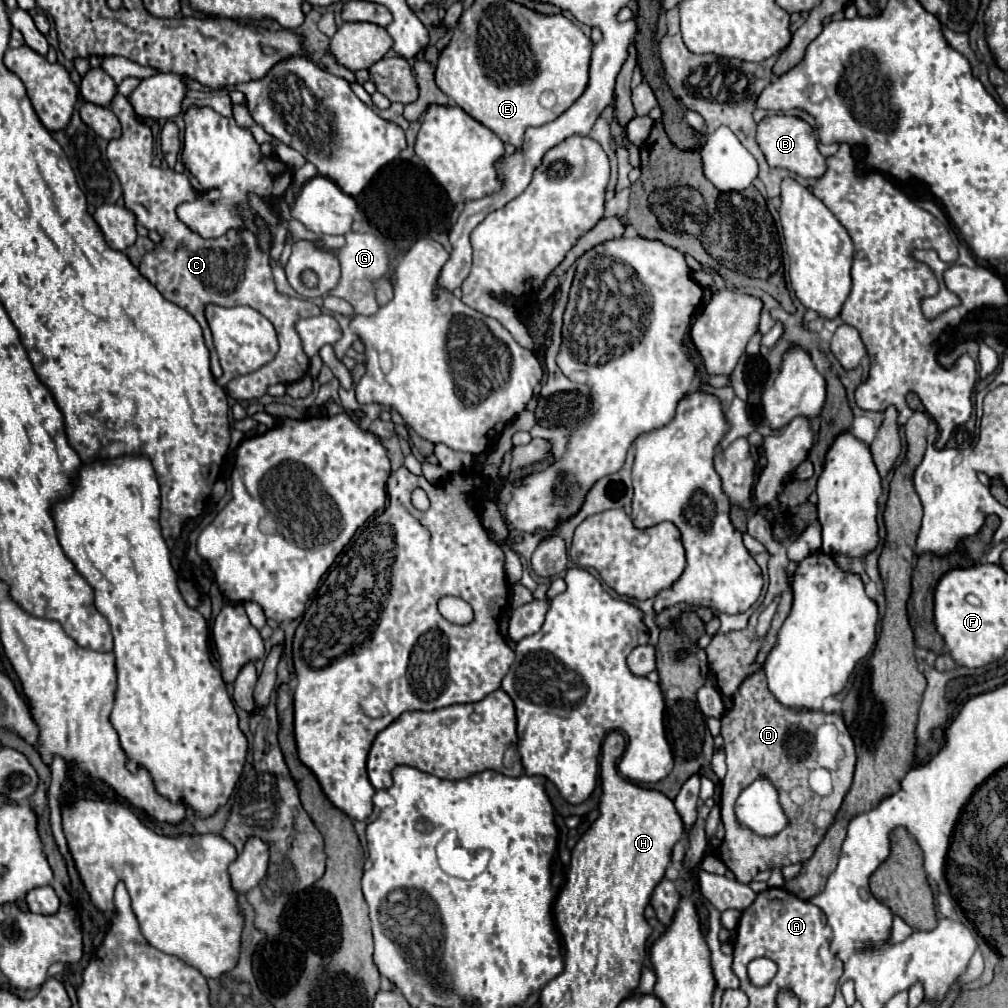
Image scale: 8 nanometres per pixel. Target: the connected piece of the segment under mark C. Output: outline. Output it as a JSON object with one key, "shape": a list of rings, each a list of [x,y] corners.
{"shape":[[[116,94],[110,108],[122,124],[122,134],[120,134],[120,138],[114,138],[108,142],[106,156],[122,184],[124,204],[136,216],[138,224],[142,224],[148,230],[156,230],[164,236],[162,246],[166,246],[166,250],[168,250],[168,246],[172,246],[172,252],[168,252],[170,258],[166,258],[168,272],[150,272],[148,276],[142,272],[142,276],[148,282],[158,284],[156,288],[166,300],[178,304],[180,308],[184,308],[198,320],[198,324],[204,330],[206,348],[210,350],[212,372],[220,372],[220,364],[218,364],[216,350],[212,350],[212,344],[210,344],[210,328],[204,320],[204,304],[206,302],[212,302],[218,306],[240,306],[240,304],[250,306],[272,322],[272,326],[278,334],[280,350],[272,362],[264,364],[262,368],[258,368],[246,376],[240,376],[238,380],[232,378],[228,382],[226,390],[234,400],[260,398],[266,394],[266,388],[272,384],[278,384],[278,382],[292,384],[292,382],[300,380],[308,372],[308,356],[302,350],[302,342],[300,342],[300,336],[298,336],[294,324],[302,318],[314,316],[318,306],[310,300],[298,300],[298,298],[290,298],[290,296],[276,292],[272,268],[268,264],[268,254],[258,248],[256,236],[252,232],[230,230],[222,238],[214,238],[214,240],[204,240],[198,234],[190,232],[176,218],[176,212],[174,212],[180,202],[196,198],[196,192],[192,190],[188,178],[184,176],[184,173],[177,173],[173,169],[152,166],[154,141],[151,128],[148,124],[144,124],[142,118],[134,112],[134,108],[130,106],[126,96]]]}

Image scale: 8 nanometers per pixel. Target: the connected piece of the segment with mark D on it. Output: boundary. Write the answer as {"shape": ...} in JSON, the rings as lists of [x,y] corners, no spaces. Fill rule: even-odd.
{"shape":[[[758,670],[740,684],[738,692],[734,694],[734,708],[722,716],[722,738],[724,738],[728,774],[722,782],[722,798],[720,798],[722,824],[726,828],[726,836],[718,852],[720,860],[734,872],[736,880],[744,884],[748,884],[758,872],[766,868],[772,866],[784,868],[788,864],[806,862],[814,854],[816,846],[824,836],[824,832],[814,824],[814,816],[820,810],[836,814],[842,804],[842,798],[852,786],[856,748],[844,724],[844,718],[840,714],[828,714],[824,710],[798,710],[778,704],[778,700],[774,700],[774,694],[766,688],[764,670]],[[826,722],[832,722],[840,730],[840,744],[844,746],[844,758],[840,758],[838,770],[832,772],[834,790],[828,796],[816,796],[808,786],[808,776],[818,766],[812,754],[812,744],[816,730]],[[760,774],[766,774],[774,782],[776,790],[780,792],[782,806],[786,808],[790,818],[788,830],[782,830],[782,834],[774,834],[768,838],[754,836],[754,832],[750,832],[750,828],[742,828],[742,824],[738,824],[738,818],[734,816],[734,806],[736,798],[740,796],[740,786],[748,786]]]}

